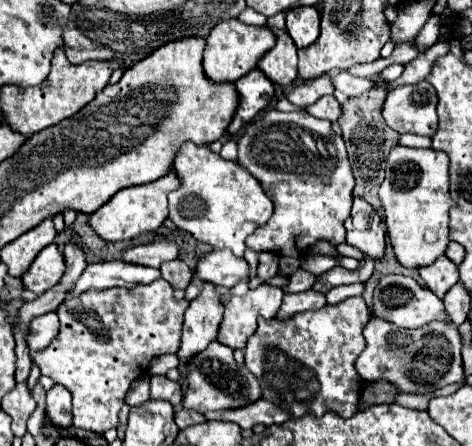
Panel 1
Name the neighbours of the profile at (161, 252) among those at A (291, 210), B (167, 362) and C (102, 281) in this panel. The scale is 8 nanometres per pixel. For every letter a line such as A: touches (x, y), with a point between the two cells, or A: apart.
A: apart
B: apart
C: touches (139, 264)

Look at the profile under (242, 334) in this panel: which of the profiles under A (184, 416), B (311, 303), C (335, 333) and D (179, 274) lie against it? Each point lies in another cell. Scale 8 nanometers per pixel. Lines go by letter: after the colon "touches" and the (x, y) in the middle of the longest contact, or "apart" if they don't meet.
A: apart
B: touches (279, 305)
C: touches (256, 328)
D: apart

